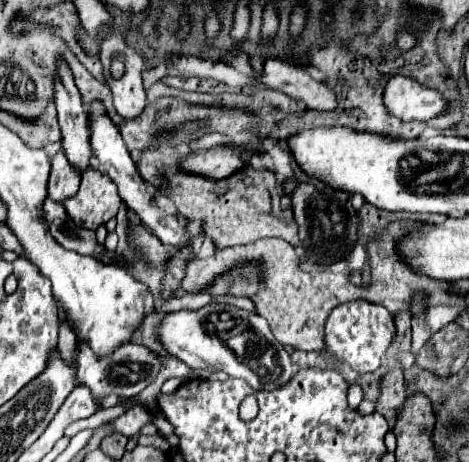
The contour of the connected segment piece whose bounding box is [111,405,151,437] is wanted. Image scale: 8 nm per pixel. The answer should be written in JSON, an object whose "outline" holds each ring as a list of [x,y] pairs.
{"outline":[[[137,405],[137,407],[129,409],[127,413],[123,413],[121,417],[113,419],[113,421],[111,421],[111,425],[113,425],[113,429],[115,429],[117,433],[121,433],[121,435],[129,437],[129,435],[137,433],[143,425],[147,425],[147,423],[149,423],[149,419],[151,419],[149,411],[147,411],[145,407],[141,407],[141,405]]]}

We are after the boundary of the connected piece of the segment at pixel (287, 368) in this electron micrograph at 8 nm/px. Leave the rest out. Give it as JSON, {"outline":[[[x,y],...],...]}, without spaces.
{"outline":[[[209,303],[197,311],[171,311],[157,327],[157,339],[169,355],[191,369],[223,371],[231,377],[245,379],[257,391],[273,391],[293,377],[289,353],[281,343],[269,341],[269,337],[273,333],[261,315],[221,303]]]}

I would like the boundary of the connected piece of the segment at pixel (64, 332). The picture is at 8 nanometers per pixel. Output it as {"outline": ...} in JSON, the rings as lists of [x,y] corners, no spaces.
{"outline":[[[67,323],[59,325],[59,349],[61,349],[61,357],[71,365],[73,359],[73,349],[75,349],[75,335],[73,331],[67,327]]]}

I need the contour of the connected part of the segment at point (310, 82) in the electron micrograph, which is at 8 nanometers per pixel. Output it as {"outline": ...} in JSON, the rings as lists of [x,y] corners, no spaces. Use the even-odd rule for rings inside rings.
{"outline":[[[269,59],[263,69],[263,81],[265,87],[285,91],[285,95],[301,101],[307,105],[307,109],[315,111],[335,111],[337,109],[337,97],[333,89],[325,83],[315,81],[307,71],[285,63]]]}

